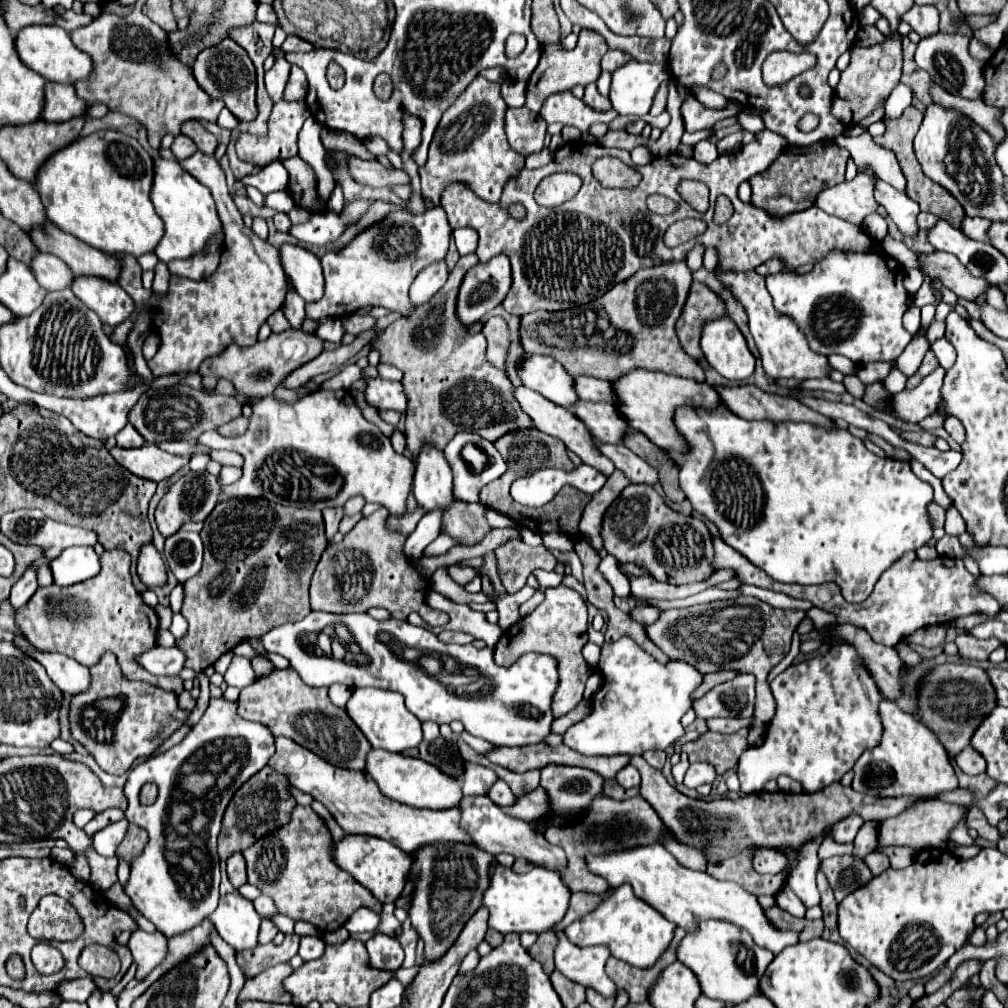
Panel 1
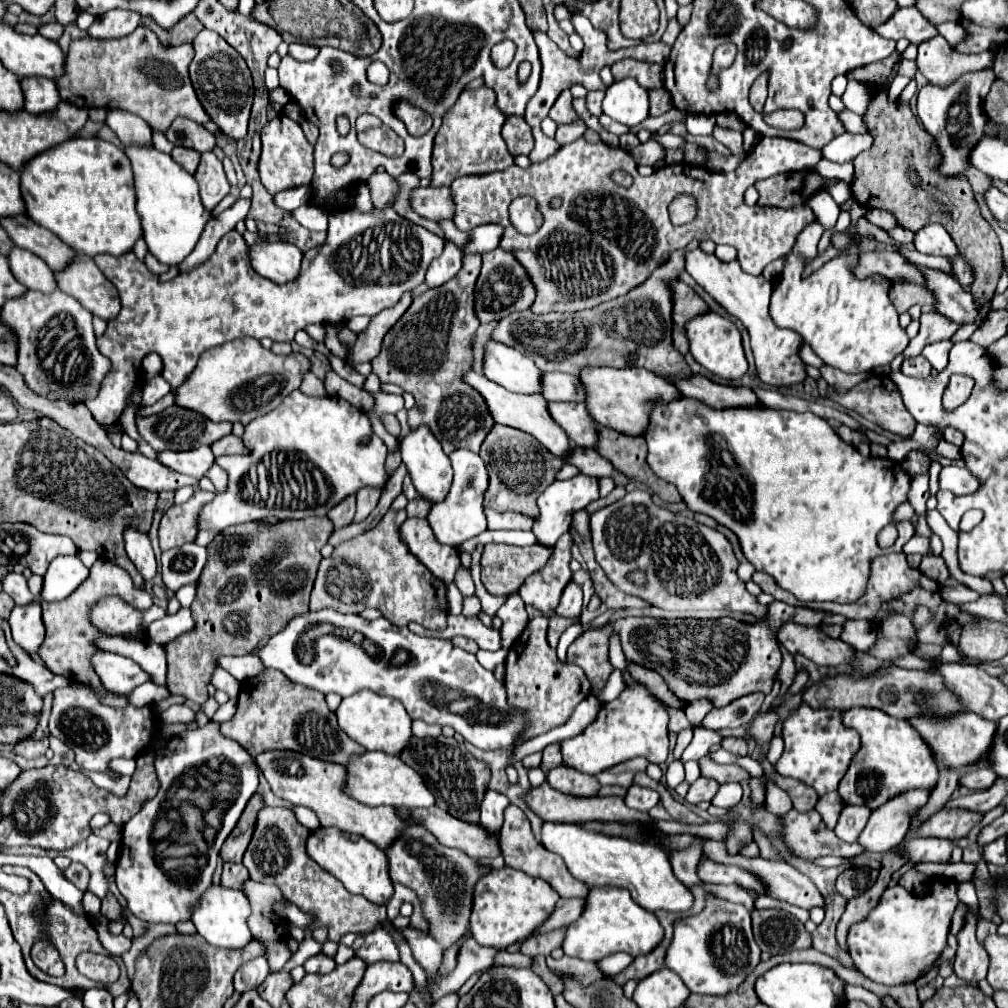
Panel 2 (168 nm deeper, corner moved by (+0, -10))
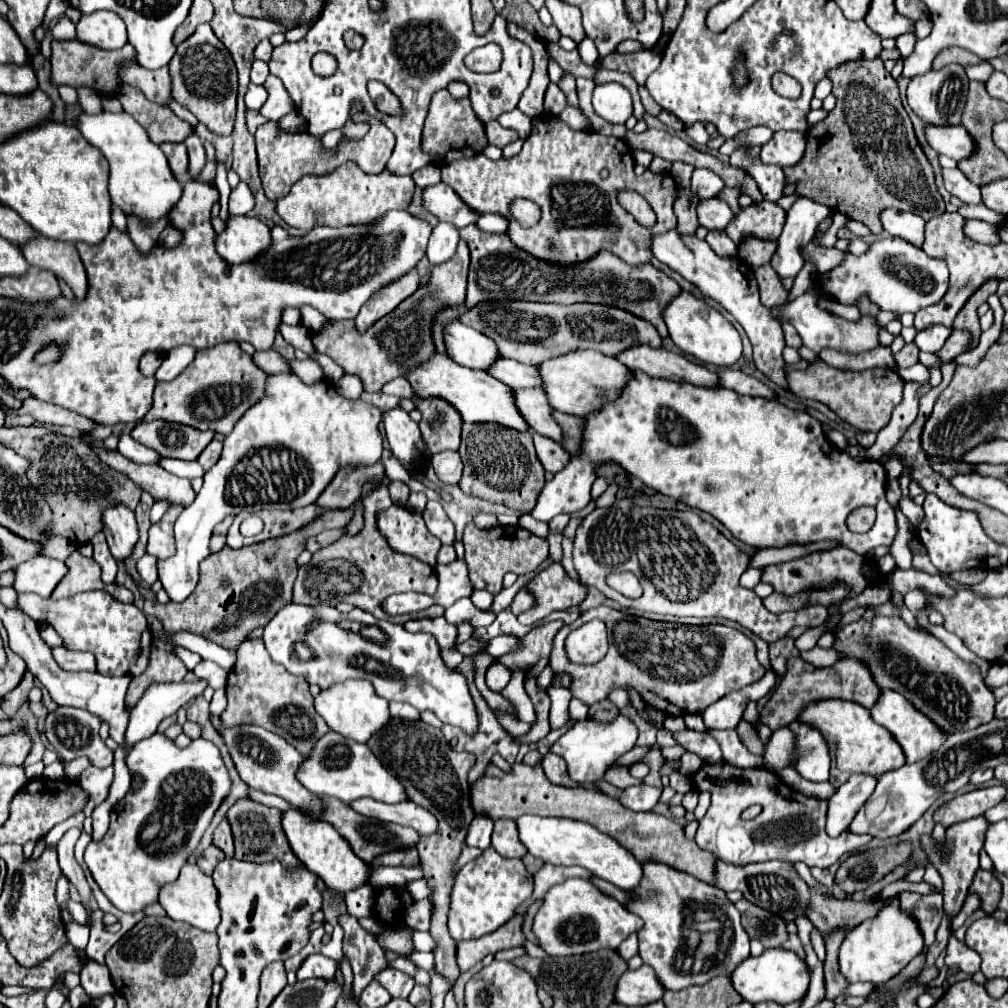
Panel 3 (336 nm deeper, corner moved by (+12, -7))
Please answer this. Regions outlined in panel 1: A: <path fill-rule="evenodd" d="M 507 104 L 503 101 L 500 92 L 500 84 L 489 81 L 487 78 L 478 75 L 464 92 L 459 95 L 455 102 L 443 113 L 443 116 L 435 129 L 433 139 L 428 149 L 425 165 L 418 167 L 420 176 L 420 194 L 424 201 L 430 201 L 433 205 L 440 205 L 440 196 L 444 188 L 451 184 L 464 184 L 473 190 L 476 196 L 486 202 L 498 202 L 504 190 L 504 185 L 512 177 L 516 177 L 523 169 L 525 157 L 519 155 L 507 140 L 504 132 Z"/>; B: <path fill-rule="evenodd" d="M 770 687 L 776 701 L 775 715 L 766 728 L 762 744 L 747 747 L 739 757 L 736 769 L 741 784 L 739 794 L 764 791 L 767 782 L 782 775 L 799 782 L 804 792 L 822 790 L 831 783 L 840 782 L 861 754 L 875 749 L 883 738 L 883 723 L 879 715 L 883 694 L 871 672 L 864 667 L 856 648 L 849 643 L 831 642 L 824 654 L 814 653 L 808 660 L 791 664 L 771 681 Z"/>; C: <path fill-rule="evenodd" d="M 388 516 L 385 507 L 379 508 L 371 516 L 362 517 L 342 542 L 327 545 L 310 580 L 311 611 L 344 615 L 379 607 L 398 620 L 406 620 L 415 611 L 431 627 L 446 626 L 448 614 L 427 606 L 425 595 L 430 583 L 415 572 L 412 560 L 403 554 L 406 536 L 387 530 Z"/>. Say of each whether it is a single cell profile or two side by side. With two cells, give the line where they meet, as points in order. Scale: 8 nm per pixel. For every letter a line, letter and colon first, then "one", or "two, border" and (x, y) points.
A: one
B: one
C: one

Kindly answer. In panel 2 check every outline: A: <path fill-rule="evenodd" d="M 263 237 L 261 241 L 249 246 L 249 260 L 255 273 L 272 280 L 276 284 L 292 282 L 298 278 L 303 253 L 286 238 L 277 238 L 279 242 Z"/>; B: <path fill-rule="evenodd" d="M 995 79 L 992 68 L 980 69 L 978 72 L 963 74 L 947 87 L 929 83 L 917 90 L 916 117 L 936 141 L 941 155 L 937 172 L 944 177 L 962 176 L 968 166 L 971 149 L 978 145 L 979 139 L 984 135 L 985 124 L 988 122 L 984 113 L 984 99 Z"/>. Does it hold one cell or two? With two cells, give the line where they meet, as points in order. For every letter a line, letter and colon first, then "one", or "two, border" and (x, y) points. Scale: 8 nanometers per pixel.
A: one
B: one

